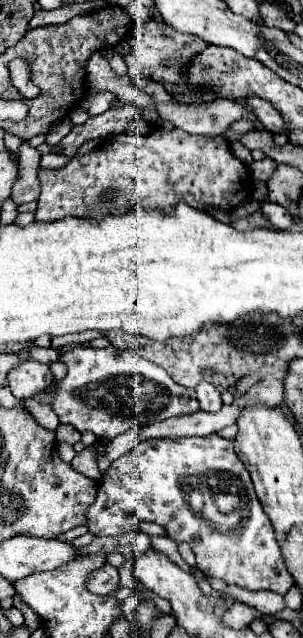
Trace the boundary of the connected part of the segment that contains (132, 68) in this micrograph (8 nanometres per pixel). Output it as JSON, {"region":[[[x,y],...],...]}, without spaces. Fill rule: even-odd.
{"region":[[[149,19],[145,25],[137,25],[135,31],[128,38],[131,46],[130,54],[124,59],[127,63],[127,75],[129,77],[145,77],[153,81],[173,81],[179,83],[183,81],[181,77],[181,67],[191,61],[199,51],[207,47],[207,43],[199,37],[183,35],[175,29],[171,29],[165,21],[155,21]]]}

